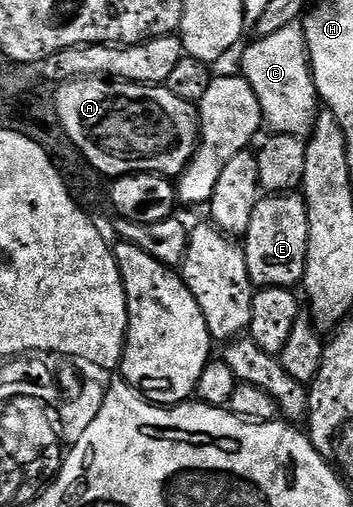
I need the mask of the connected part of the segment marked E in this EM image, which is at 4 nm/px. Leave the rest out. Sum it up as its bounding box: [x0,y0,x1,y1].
[243,193,307,287]

